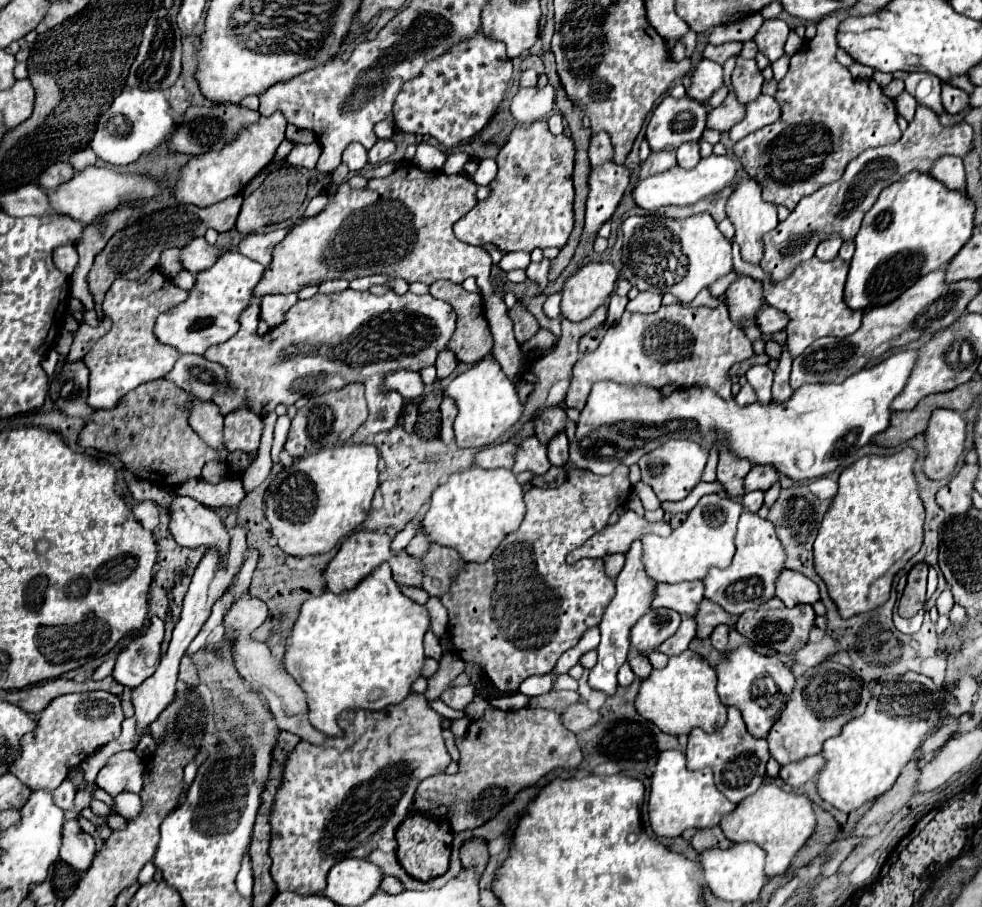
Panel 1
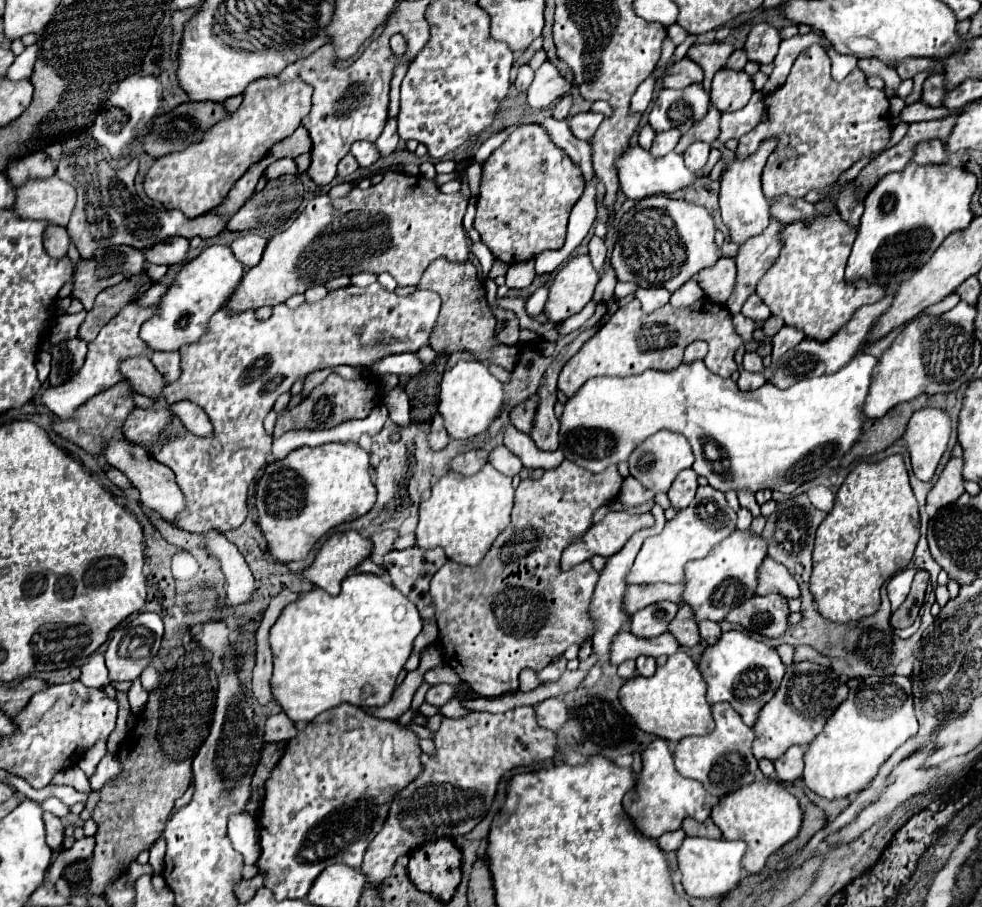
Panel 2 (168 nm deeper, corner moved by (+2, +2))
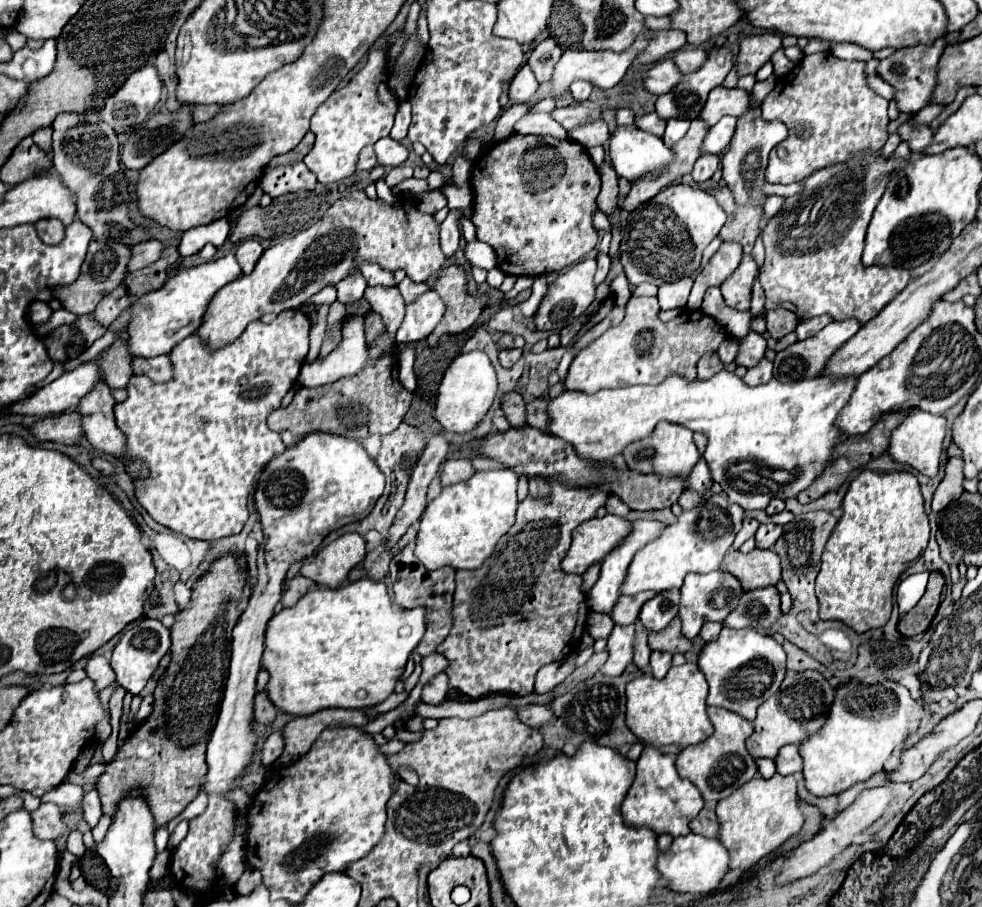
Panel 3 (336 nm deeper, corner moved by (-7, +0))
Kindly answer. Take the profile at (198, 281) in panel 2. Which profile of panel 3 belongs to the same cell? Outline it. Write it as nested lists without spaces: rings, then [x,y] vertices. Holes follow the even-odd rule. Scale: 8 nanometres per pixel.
[[[229,253],[221,259],[215,259],[215,261],[197,265],[197,267],[181,269],[161,289],[143,295],[139,301],[133,303],[133,317],[127,327],[131,355],[157,357],[157,355],[171,353],[171,349],[179,341],[193,335],[201,327],[203,315],[211,303],[211,297],[221,287],[235,281],[239,275],[241,275],[241,267],[239,267],[235,255]]]

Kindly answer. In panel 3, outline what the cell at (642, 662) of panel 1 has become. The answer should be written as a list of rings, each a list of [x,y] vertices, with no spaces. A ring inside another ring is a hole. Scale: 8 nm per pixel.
[[[661,651],[651,653],[651,671],[657,679],[663,679],[669,667],[671,667],[671,653],[661,653]]]

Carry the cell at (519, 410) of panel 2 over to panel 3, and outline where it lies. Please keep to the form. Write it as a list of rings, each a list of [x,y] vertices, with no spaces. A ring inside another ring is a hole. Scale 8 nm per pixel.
[[[503,405],[505,417],[513,427],[527,427],[527,409],[525,405]]]

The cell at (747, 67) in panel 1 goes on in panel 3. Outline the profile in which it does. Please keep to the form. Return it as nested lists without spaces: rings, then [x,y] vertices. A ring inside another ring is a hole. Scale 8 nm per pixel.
[[[719,85],[709,93],[709,99],[699,117],[707,125],[715,125],[725,115],[741,117],[747,111],[749,111],[749,91],[739,89],[739,87],[727,89],[727,87]]]

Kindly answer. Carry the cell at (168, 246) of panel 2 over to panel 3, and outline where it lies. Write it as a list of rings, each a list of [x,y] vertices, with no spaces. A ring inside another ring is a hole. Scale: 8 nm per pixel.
[[[157,239],[137,243],[131,249],[133,257],[131,257],[131,263],[129,263],[129,271],[139,271],[139,269],[149,267],[151,263],[155,263],[155,259],[159,259],[159,255],[163,255],[163,247],[165,247],[165,243],[161,243]]]

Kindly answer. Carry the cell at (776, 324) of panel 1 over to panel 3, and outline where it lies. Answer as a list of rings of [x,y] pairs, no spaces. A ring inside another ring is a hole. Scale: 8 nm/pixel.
[[[759,281],[753,283],[753,299],[751,299],[751,313],[757,317],[757,315],[763,315],[765,313],[765,293],[763,293],[763,287]]]

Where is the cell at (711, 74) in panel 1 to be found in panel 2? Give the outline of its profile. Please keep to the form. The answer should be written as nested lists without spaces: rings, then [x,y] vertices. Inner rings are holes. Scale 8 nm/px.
[[[680,59],[680,61],[674,61],[666,75],[662,77],[662,85],[666,89],[684,89],[686,85],[692,85],[692,83],[700,83],[704,77],[702,69],[690,61],[690,59]]]

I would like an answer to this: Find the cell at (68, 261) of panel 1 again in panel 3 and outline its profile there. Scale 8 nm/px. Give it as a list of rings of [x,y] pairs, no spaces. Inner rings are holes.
[[[43,219],[35,223],[37,233],[43,243],[47,245],[59,245],[65,239],[65,225],[57,219]]]

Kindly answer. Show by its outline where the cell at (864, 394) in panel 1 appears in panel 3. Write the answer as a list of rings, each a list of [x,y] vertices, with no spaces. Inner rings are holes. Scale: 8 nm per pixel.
[[[719,371],[711,379],[683,379],[683,375],[667,375],[659,385],[629,385],[619,389],[601,389],[593,395],[563,391],[557,399],[549,403],[551,433],[571,443],[581,459],[605,463],[635,439],[651,435],[657,423],[669,421],[683,425],[695,433],[707,435],[707,449],[703,459],[707,461],[713,481],[721,485],[731,503],[739,503],[743,509],[765,509],[769,499],[789,499],[797,497],[807,489],[831,463],[835,447],[843,441],[843,431],[837,425],[839,411],[849,403],[851,393],[855,391],[857,375],[849,377],[831,377],[821,375],[817,379],[799,381],[799,383],[779,383],[771,379],[759,387],[747,387],[741,377],[731,371]]]

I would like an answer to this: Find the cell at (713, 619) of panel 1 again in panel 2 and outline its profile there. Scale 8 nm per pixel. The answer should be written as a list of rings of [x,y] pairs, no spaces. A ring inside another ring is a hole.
[[[680,605],[676,617],[668,625],[668,633],[672,633],[682,647],[694,647],[698,643],[698,623],[694,623],[694,615],[688,605]]]

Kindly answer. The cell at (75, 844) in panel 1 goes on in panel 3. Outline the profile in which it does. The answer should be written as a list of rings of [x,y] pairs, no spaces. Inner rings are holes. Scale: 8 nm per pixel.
[[[43,803],[37,811],[31,813],[31,817],[35,823],[35,835],[39,839],[57,841],[69,831],[67,823],[63,821],[63,813],[55,803]]]

